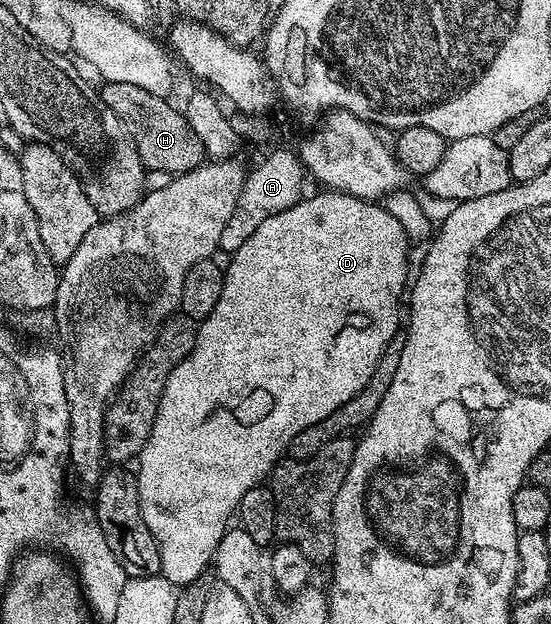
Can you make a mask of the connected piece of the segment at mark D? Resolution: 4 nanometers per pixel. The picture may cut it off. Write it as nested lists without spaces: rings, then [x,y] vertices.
[[[322,190],[319,196],[309,196],[299,200],[296,206],[280,210],[280,214],[272,214],[272,218],[260,222],[244,246],[240,246],[240,250],[229,257],[230,265],[227,263],[224,268],[226,281],[224,290],[220,290],[220,302],[216,302],[216,310],[212,310],[208,319],[198,324],[196,346],[188,358],[184,358],[184,362],[180,362],[176,370],[168,374],[168,382],[156,410],[156,422],[152,422],[152,434],[148,434],[148,442],[144,442],[144,450],[138,455],[136,475],[140,490],[140,510],[144,514],[144,522],[148,522],[148,530],[152,530],[158,543],[162,563],[160,574],[175,586],[191,584],[203,576],[206,567],[211,567],[217,544],[235,519],[240,498],[244,498],[248,490],[259,487],[269,477],[274,471],[274,465],[287,455],[292,438],[296,438],[300,430],[316,426],[316,422],[324,422],[332,410],[344,406],[348,398],[356,398],[356,394],[368,386],[368,378],[372,378],[388,342],[400,330],[398,299],[401,296],[403,299],[408,288],[406,259],[412,248],[404,226],[392,218],[385,206],[372,200],[361,200],[346,192],[333,190]]]

